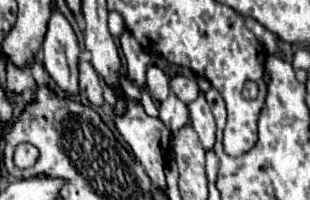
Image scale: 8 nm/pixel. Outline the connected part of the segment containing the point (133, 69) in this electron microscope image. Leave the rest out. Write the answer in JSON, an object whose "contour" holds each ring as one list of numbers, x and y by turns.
{"contour":[[125,29,121,39,121,49,125,53,127,59,127,77,131,79,131,83,135,87,145,85,145,71,151,65,151,57,141,49,141,45,135,41,135,37,131,37,131,33]]}

